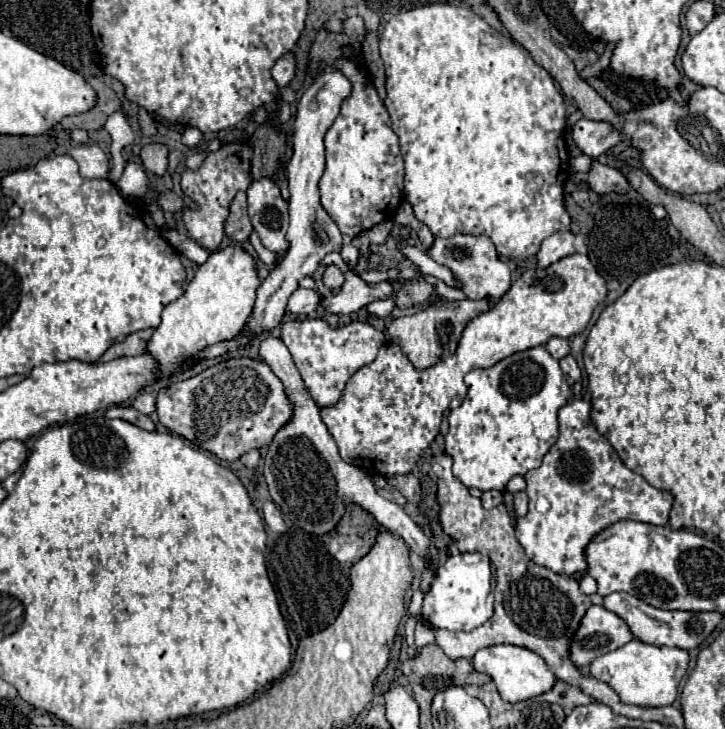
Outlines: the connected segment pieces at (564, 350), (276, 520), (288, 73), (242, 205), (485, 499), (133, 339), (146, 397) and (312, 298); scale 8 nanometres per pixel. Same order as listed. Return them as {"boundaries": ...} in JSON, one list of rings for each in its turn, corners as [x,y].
{"boundaries":[[[[551,337],[545,347],[547,347],[547,351],[551,353],[553,359],[563,359],[565,355],[569,355],[569,341],[567,341],[567,339]]],[[[271,499],[265,501],[265,505],[263,505],[263,517],[265,517],[267,525],[269,525],[273,531],[277,531],[277,533],[285,533],[285,531],[287,531],[285,523],[283,523],[283,519],[281,519],[281,513],[279,513],[279,509],[275,507],[275,503],[273,503]]],[[[287,53],[285,57],[281,57],[273,65],[273,69],[271,69],[271,77],[273,77],[273,81],[275,81],[277,87],[285,87],[291,81],[293,73],[295,73],[295,59],[293,59],[291,53]]],[[[239,191],[229,205],[229,217],[225,221],[225,233],[229,237],[233,237],[231,241],[245,243],[249,239],[251,229],[253,227],[251,227],[249,215],[247,215],[247,197],[245,197],[245,191]]],[[[485,491],[485,493],[481,495],[481,503],[483,503],[485,509],[493,509],[493,507],[497,507],[501,501],[503,501],[501,491]]],[[[145,329],[145,331],[129,335],[123,343],[115,343],[113,347],[109,347],[107,353],[101,357],[101,361],[111,361],[111,359],[123,357],[123,355],[141,355],[141,353],[145,353],[147,341],[151,339],[151,333],[153,333],[153,329]]],[[[139,393],[139,399],[133,401],[133,407],[143,415],[151,415],[155,411],[155,397],[149,393]]],[[[297,289],[287,303],[287,311],[293,315],[309,315],[319,307],[319,295],[313,289]]]]}

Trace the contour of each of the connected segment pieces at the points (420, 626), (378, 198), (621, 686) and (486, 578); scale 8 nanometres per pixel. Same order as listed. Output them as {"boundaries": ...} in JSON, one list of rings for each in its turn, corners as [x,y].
{"boundaries":[[[[419,621],[417,623],[417,629],[415,629],[415,643],[413,643],[413,649],[421,649],[429,643],[435,643],[435,629],[431,629],[431,625]]],[[[351,57],[333,63],[353,85],[351,95],[343,101],[339,117],[325,133],[327,167],[319,179],[321,203],[341,233],[355,237],[361,231],[393,217],[403,201],[403,157],[399,153],[399,137],[391,129],[389,113],[379,99],[373,81]]],[[[631,639],[627,645],[597,657],[591,663],[591,675],[615,689],[623,703],[639,707],[663,707],[671,705],[677,699],[677,685],[685,675],[687,665],[689,653],[685,649],[655,647],[639,639]]],[[[455,553],[437,569],[431,589],[425,593],[421,619],[435,629],[473,631],[493,615],[491,603],[491,565],[481,553]]]]}

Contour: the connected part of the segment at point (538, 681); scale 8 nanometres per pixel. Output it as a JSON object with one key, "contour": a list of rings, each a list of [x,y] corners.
{"contour":[[[495,645],[495,647],[487,647],[487,649],[477,651],[475,659],[473,659],[473,667],[479,673],[491,675],[501,699],[507,703],[519,703],[519,701],[543,695],[557,681],[555,675],[549,671],[545,661],[537,653],[523,649],[523,647],[515,647],[515,645]]]}

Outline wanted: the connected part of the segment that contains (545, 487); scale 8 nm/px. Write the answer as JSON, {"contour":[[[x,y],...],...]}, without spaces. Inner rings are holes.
{"contour":[[[575,399],[559,409],[559,439],[543,457],[541,467],[525,475],[525,481],[527,481],[525,491],[529,495],[529,513],[517,519],[517,527],[515,527],[517,539],[533,563],[543,565],[559,575],[573,575],[573,573],[585,571],[587,569],[587,561],[585,561],[587,543],[611,523],[617,523],[623,519],[643,521],[651,525],[669,523],[673,495],[669,491],[651,487],[641,475],[633,473],[621,463],[615,449],[591,423],[591,403],[583,399]],[[539,499],[547,499],[549,507],[545,511],[537,509]]]}

